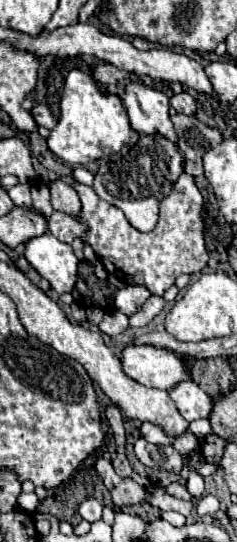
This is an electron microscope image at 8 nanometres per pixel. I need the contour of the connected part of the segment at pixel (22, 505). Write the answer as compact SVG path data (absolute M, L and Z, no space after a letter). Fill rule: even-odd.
M21 493L21 495L17 497L17 507L19 507L21 511L25 511L25 513L35 513L37 505L39 505L39 499L37 499L35 493Z

